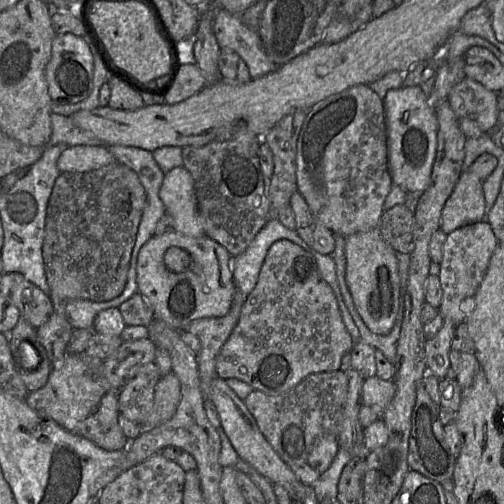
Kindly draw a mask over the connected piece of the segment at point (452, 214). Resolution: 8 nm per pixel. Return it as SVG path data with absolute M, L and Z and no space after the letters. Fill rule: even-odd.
M463 170L443 207L440 229L449 234L465 225L486 221L485 206L482 181Z

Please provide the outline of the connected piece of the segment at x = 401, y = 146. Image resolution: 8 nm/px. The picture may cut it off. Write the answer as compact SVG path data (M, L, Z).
M418 86L390 90L383 100L387 134L387 169L393 185L408 193L422 193L430 183L437 151L435 105Z

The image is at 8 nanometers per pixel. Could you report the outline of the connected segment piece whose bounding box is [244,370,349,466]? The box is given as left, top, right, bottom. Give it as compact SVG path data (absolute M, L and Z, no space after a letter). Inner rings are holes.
M345 372L315 373L294 388L278 395L253 390L244 404L256 421L259 431L275 453L288 466L305 464L315 443L324 435L338 436L348 395L349 380Z

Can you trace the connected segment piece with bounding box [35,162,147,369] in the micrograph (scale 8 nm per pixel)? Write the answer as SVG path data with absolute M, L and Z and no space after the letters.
M119 162L103 166L101 168L88 172L63 172L57 177L51 195L49 197L46 214L46 224L44 232L44 242L42 247L42 257L44 261L44 270L47 277L47 282L50 287L50 297L53 305L53 313L49 320L37 329L36 332L36 348L42 349L44 356L49 360L52 369L59 368L67 354L67 346L71 335L74 331L66 315L67 302L74 299L88 299L97 302L109 301L120 296L123 292L128 278L130 260L134 245L136 243L139 224L143 215L143 211L147 204L146 192L141 185L136 173Z

